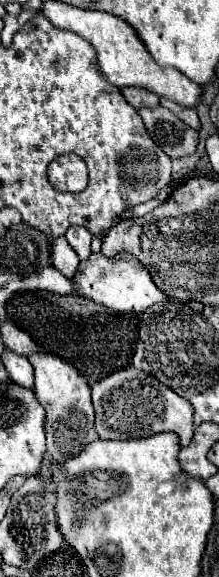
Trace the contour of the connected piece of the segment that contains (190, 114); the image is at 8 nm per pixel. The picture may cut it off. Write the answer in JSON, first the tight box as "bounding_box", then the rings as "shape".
{"bounding_box":[160,98,200,130],"shape":[[[160,98],[160,104],[166,106],[166,108],[170,108],[170,110],[172,110],[182,122],[186,122],[190,128],[200,130],[200,120],[198,120],[198,112],[196,112],[196,108],[182,108],[180,104],[176,104],[176,102],[168,100],[168,98]]]}

